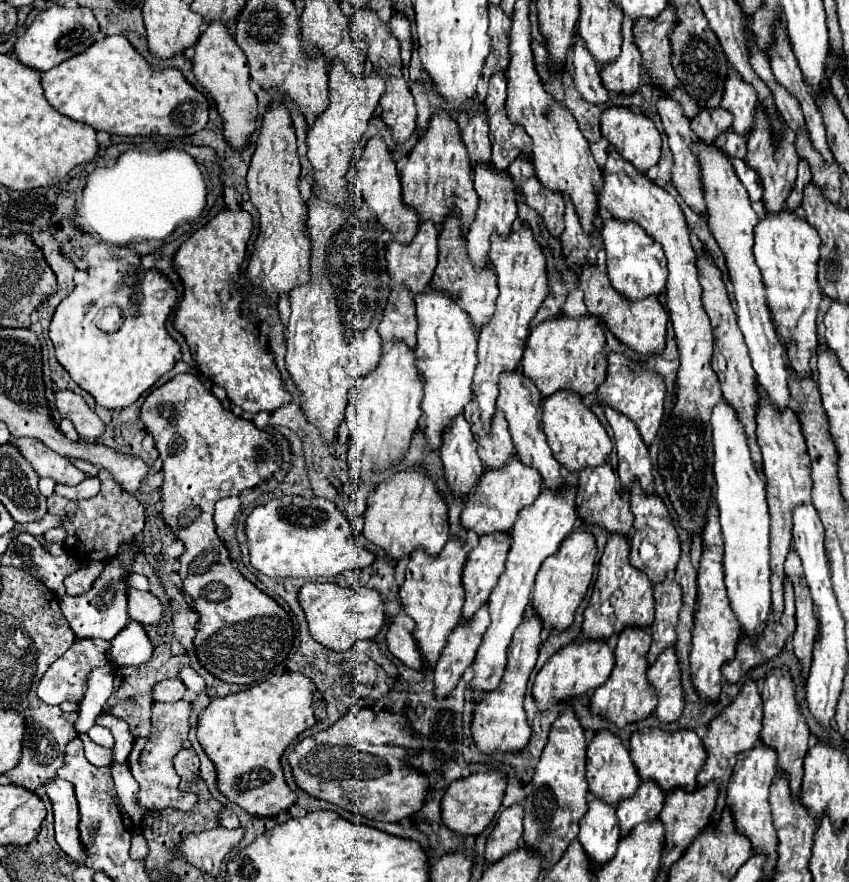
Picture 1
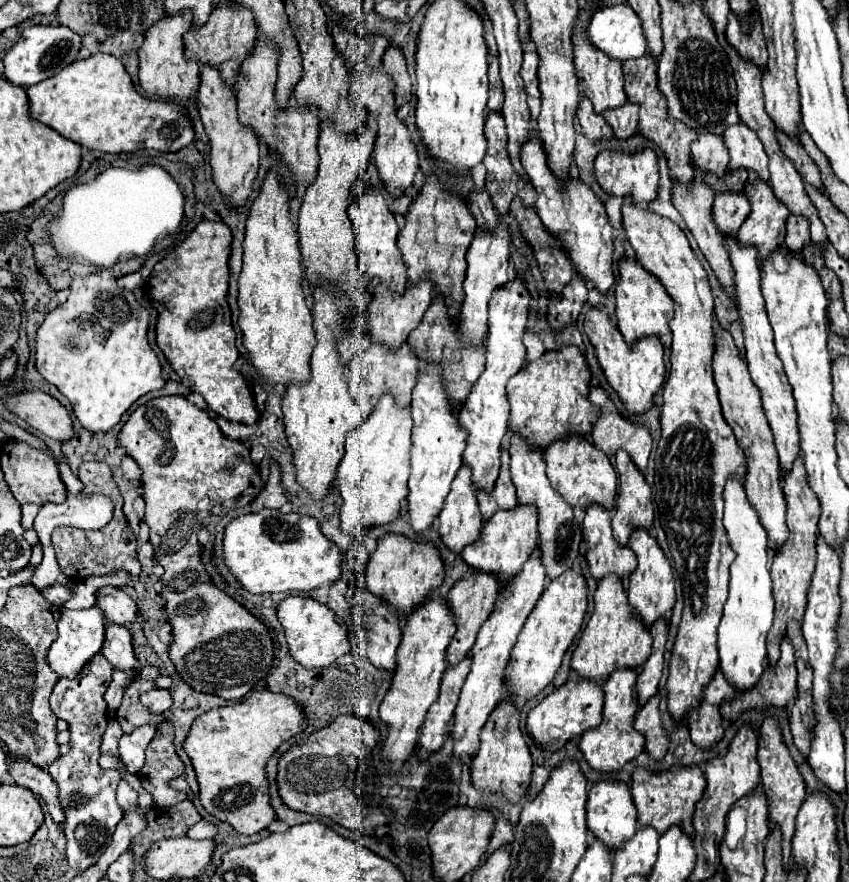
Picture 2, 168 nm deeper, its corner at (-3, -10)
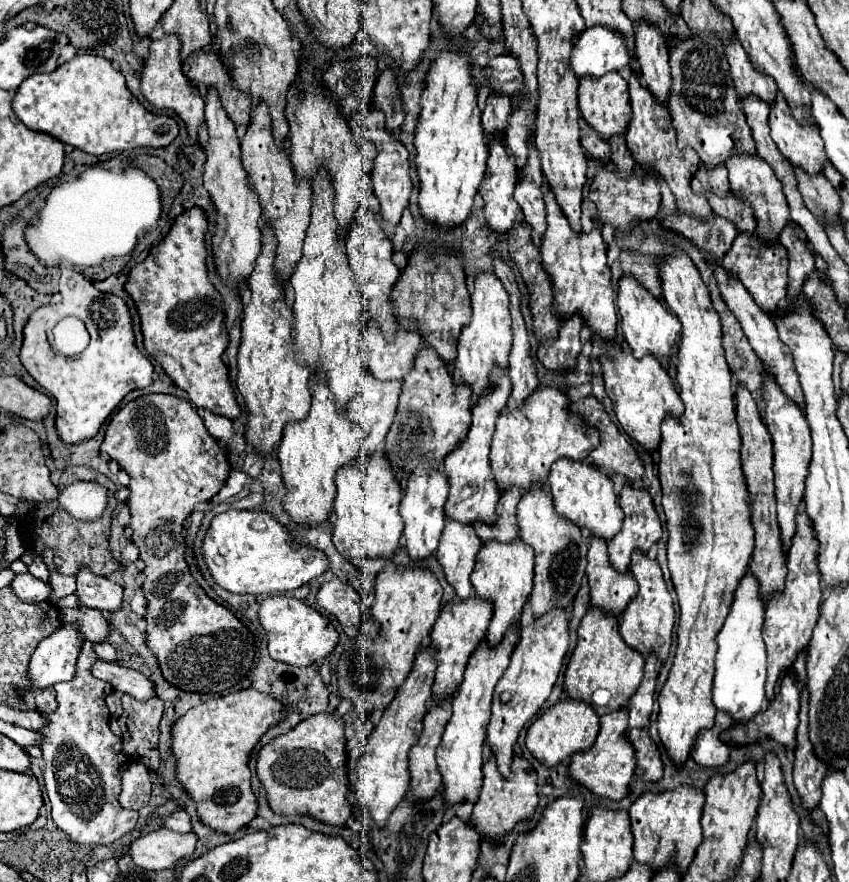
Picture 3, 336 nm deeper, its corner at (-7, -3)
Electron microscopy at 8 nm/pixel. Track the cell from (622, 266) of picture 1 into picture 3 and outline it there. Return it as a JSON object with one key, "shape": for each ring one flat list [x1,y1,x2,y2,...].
{"shape":[[632,276,620,278,616,306,620,312,620,326,622,326,624,340,636,358,650,354,656,360,662,360,662,364,668,364,672,356,676,356,680,346,680,332,682,332,680,320,676,318,676,314,664,308,650,292,646,292]]}

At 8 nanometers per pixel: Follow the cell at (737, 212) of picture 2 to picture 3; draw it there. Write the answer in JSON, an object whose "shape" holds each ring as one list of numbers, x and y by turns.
{"shape":[[688,214,674,216,674,232,692,240,692,244,702,252,708,264,722,262,724,254,730,250,738,234,736,226,730,224,730,220,716,216,714,222,708,222,706,226,702,226,700,222,696,222,696,218]]}

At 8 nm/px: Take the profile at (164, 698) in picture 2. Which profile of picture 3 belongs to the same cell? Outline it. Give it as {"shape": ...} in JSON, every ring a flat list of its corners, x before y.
{"shape":[[96,660,96,664,92,664,92,676,98,676,98,680,112,684,120,692,136,696,138,700,148,700,156,696,152,682,144,674,130,668,122,668,114,662]]}

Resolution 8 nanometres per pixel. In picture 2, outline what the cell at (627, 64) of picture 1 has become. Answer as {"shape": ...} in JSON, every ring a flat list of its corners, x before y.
{"shape":[[624,103,612,111,604,111,606,121,614,127,614,135,620,139,628,139,638,129,638,111,636,103]]}

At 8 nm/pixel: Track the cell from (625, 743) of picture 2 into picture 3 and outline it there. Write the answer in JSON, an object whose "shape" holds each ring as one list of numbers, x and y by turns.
{"shape":[[626,708,602,716,600,718,600,732,598,732,598,738,596,738,594,746,586,752,580,752,580,754,572,756,572,760,570,760,568,776,576,784,588,788,598,798,608,798,608,800,620,802,628,794,628,784,634,776,636,758,634,758,632,744,626,736,626,726,628,726]]}

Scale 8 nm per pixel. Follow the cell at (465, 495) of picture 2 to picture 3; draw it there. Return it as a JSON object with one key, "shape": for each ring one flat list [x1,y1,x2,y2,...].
{"shape":[[448,518,440,538,436,558,444,570,446,582,454,588,456,596,462,600,470,598,472,594,470,574,472,574,478,550,480,550,480,540,472,524,460,524]]}

